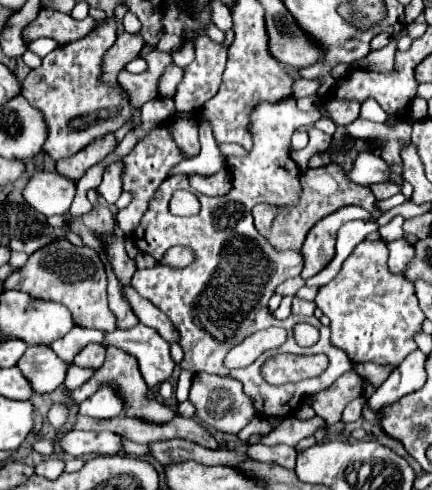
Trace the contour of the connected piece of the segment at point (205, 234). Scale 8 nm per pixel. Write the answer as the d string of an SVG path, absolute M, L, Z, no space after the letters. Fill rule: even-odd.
M284 98L284 102L272 102L272 104L260 102L260 106L252 110L252 126L248 126L248 130L252 130L252 140L254 140L252 150L242 158L236 158L236 156L224 158L224 166L232 174L232 190L226 196L212 198L191 188L188 174L172 176L160 184L160 190L156 190L156 198L152 198L152 202L148 204L148 210L142 216L140 230L136 234L138 248L154 256L158 264L154 268L134 272L132 286L138 290L140 296L148 298L156 308L160 308L170 318L172 326L176 326L178 344L184 350L184 360L180 362L180 368L196 372L196 374L208 372L208 374L230 376L230 378L240 380L244 384L244 394L252 398L256 412L264 418L292 416L306 396L326 390L344 372L354 368L350 358L342 350L332 346L330 328L322 326L316 316L305 317L291 314L285 320L278 320L268 310L268 300L272 298L274 288L286 278L300 276L304 262L302 262L300 252L274 250L266 242L266 238L262 238L256 232L254 222L252 222L252 208L258 202L268 202L282 208L298 200L300 168L288 154L290 136L296 128L314 126L318 118L320 118L320 110L310 110L310 112L298 110L296 98ZM176 190L188 190L195 194L202 204L200 212L190 218L174 216L168 204ZM176 244L190 246L196 252L194 264L190 264L184 270L172 270L160 264L164 252ZM296 322L312 322L312 326L320 330L320 340L310 348L298 346L292 338L292 326ZM270 326L282 326L288 332L288 338L280 348L272 352L264 352L256 362L240 370L226 370L222 366L222 360L230 348L240 344L244 338L248 338L256 330L264 330ZM278 352L292 352L292 354L324 352L330 358L330 366L318 378L300 380L292 384L290 388L270 386L262 380L260 366L266 358Z

